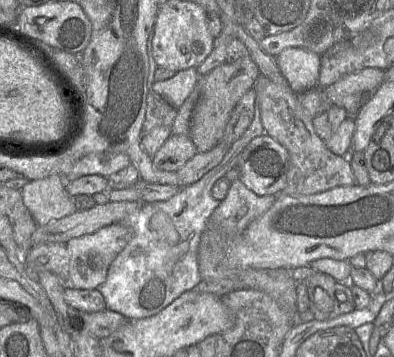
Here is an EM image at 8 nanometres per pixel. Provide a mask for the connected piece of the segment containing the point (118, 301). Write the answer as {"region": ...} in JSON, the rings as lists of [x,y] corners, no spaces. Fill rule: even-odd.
{"region":[[[256,95],[251,124],[230,146],[216,167],[197,182],[181,187],[168,200],[143,203],[139,210],[120,222],[130,230],[131,239],[110,264],[105,282],[97,288],[102,293],[108,309],[121,313],[128,320],[138,320],[159,313],[184,292],[196,288],[202,280],[198,265],[201,235],[208,225],[210,216],[221,202],[212,196],[212,187],[218,179],[238,165],[239,156],[249,142],[264,133]],[[158,212],[163,212],[171,218],[180,236],[177,244],[169,244],[151,227],[151,218]]]}

